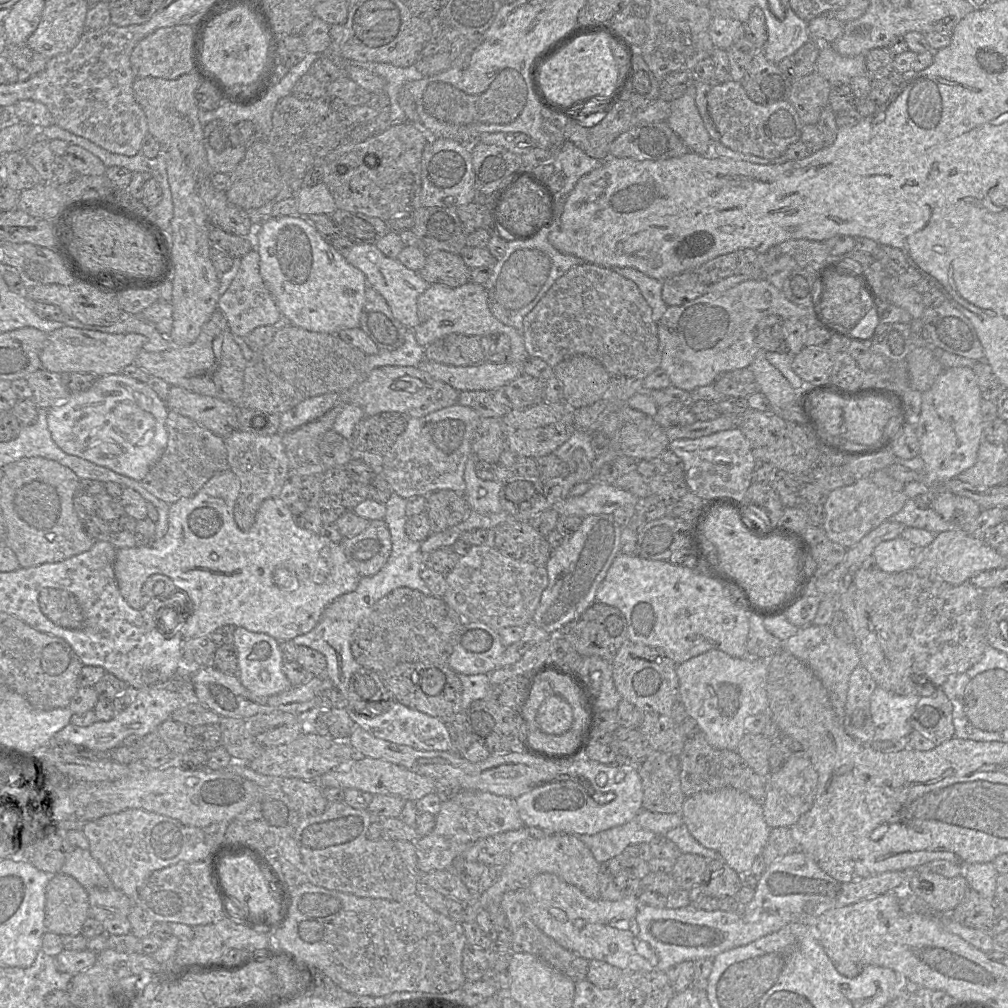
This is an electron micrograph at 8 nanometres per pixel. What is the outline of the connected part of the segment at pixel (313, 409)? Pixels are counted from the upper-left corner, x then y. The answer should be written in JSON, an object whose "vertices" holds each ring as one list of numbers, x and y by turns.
{"vertices":[[336,393,305,398,294,408,280,415,278,434,286,434,322,417,340,402,341,395]]}

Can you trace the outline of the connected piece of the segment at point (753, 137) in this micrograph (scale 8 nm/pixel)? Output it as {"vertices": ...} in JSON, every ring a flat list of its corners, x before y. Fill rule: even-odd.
{"vertices":[[734,80,712,84,708,94,708,112,724,146,766,159,782,156,791,144,800,141,804,126,789,100,769,105,755,103,748,97,741,82]]}

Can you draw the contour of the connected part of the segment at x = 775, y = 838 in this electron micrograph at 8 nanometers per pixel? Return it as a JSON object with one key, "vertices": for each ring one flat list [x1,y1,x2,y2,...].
{"vertices":[[792,827,771,828,768,841,748,872,761,876,765,869,782,856,798,849,798,844,792,835]]}

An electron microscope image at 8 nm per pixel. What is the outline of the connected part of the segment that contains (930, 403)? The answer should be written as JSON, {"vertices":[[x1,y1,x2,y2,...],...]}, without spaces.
{"vertices":[[945,368,932,387,922,393,921,412,913,423,919,441,919,456,924,461,925,484,929,489,971,468,984,438,981,392,973,368]]}

